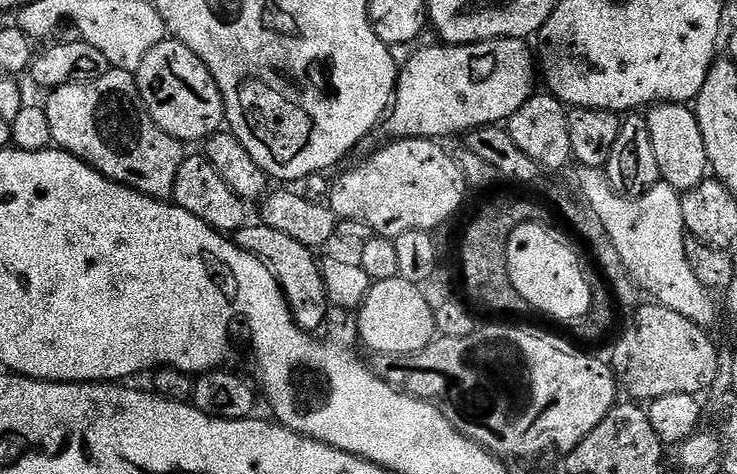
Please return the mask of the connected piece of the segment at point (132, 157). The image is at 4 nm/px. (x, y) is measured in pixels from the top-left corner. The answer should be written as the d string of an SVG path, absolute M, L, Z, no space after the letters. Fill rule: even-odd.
M110 70L92 84L67 84L49 96L46 111L55 147L143 196L162 201L171 197L178 170L186 159L185 145L152 121L133 73Z

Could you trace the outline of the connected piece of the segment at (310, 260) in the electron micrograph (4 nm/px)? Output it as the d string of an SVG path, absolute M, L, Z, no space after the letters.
M252 222L240 228L234 234L234 243L251 256L257 256L272 271L284 291L290 314L302 331L316 334L325 327L330 305L324 279L320 273L322 264L319 259L316 261L317 253L313 249L307 248L279 230L271 229L263 222Z

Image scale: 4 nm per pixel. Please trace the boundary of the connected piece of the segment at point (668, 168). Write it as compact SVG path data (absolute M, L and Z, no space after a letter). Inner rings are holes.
M657 104L647 113L646 119L650 126L650 142L654 142L654 158L658 158L661 181L674 186L674 190L681 194L697 188L709 175L710 165L695 111L683 104Z

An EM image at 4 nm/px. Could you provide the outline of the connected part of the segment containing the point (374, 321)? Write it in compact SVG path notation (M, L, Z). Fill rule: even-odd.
M400 275L389 280L377 280L372 285L370 294L366 294L366 302L358 310L360 340L380 358L389 356L412 356L420 352L438 333L434 314L434 304L424 297L425 289L419 284L411 284Z

